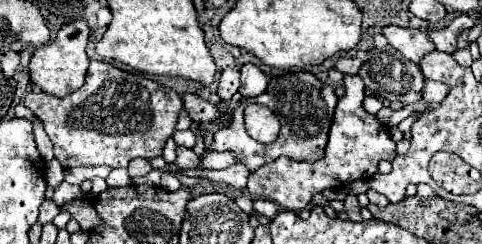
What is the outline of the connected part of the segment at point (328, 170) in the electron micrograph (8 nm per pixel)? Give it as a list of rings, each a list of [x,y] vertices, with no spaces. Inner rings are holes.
[[[344,75],[346,95],[338,101],[334,123],[328,133],[328,145],[322,159],[314,163],[296,163],[288,157],[278,157],[276,161],[262,165],[248,177],[248,191],[256,199],[270,199],[288,211],[302,211],[310,205],[312,197],[324,189],[338,189],[356,179],[370,179],[378,171],[378,161],[392,161],[396,157],[396,143],[390,139],[388,129],[364,111],[362,101],[366,97],[364,83],[360,75]]]

